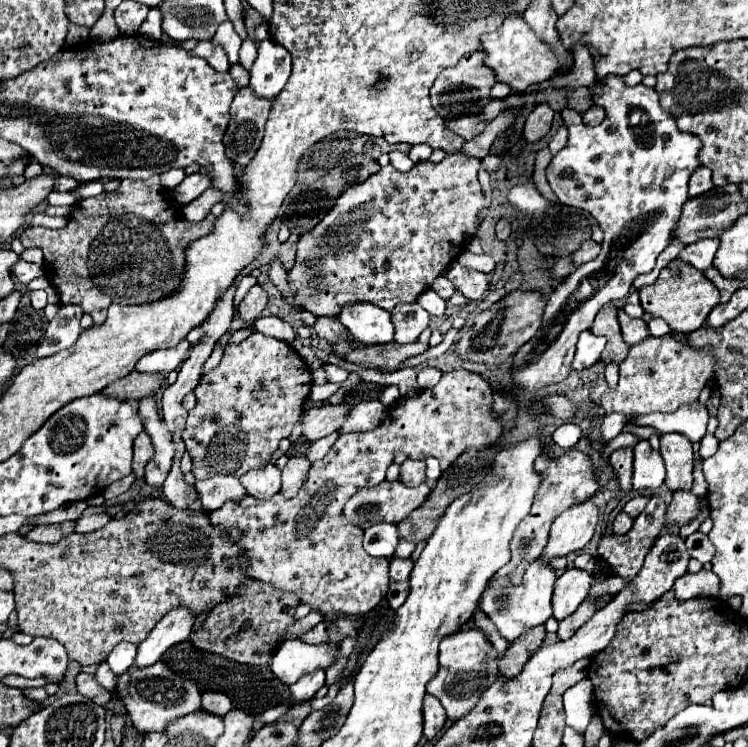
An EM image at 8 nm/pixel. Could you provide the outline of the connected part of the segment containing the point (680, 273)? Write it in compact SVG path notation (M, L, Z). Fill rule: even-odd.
M672 260L652 286L644 286L640 290L640 302L644 312L666 320L676 334L690 334L702 328L712 308L720 302L720 292L700 270L684 264L682 260Z

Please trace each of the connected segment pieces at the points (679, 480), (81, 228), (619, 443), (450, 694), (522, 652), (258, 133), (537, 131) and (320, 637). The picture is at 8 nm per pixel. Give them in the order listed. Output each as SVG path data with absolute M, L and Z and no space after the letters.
M662 434L660 454L666 464L666 486L676 490L692 488L692 442L684 434Z
M158 176L148 180L122 180L116 192L102 192L96 198L78 200L72 206L68 224L62 230L50 228L26 228L18 238L24 248L40 248L44 252L44 272L50 284L56 288L62 304L78 304L100 326L106 320L110 304L150 304L170 296L182 284L186 268L186 246L182 242L194 242L212 232L212 222L188 222L178 216L166 198L166 190Z
M630 432L620 433L606 445L606 448L604 448L602 452L602 456L604 456L604 458L609 457L612 452L620 448L633 447L639 441L640 439Z
M466 628L440 642L440 670L428 684L428 694L436 696L452 722L466 716L490 686L484 662L488 656L498 656L490 640L476 628Z
M540 626L540 628L532 628L532 632L526 632L524 636L520 636L520 640L514 640L508 646L508 650L498 656L500 674L506 678L518 676L522 672L524 664L528 662L528 658L542 646L544 636L546 636L546 630L544 630L544 626Z
M248 86L238 90L230 108L230 124L224 134L226 154L236 166L250 164L260 148L270 106L270 100L256 98Z
M538 104L530 116L526 118L524 124L524 138L528 142L538 142L542 140L550 128L552 128L552 120L554 120L554 110L548 104Z
M320 622L312 628L308 628L306 632L300 634L300 640L306 644L322 644L328 642L328 622Z

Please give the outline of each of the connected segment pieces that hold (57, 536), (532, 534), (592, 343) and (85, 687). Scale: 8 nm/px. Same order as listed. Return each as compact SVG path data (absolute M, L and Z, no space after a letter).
M62 522L62 524L48 524L48 526L36 526L32 528L26 538L32 542L46 542L46 544L56 544L64 536L74 532L74 522Z
M580 450L566 452L564 456L558 456L558 458L544 454L544 456L536 458L536 472L540 472L542 484L536 492L532 510L518 524L518 528L514 532L514 538L512 538L512 544L510 544L510 550L512 550L510 562L506 566L502 566L494 576L494 578L510 576L512 584L518 584L522 580L524 570L528 568L528 564L532 560L540 558L542 550L548 544L548 532L550 532L550 524L554 522L554 518L558 514L562 514L566 508L570 508L572 504L582 502L582 500L586 500L586 498L590 498L598 492L598 478L596 478L596 472L594 472L594 464L590 462L590 456L580 452Z
M590 330L580 334L578 340L578 348L576 348L576 356L572 360L572 368L574 370L584 370L590 368L598 362L602 350L606 346L606 338L604 336L594 336Z
M78 674L76 678L76 686L78 686L78 692L86 698L90 698L92 702L100 704L100 706L106 706L110 700L112 700L112 692L108 692L106 688L102 688L94 676L90 674Z

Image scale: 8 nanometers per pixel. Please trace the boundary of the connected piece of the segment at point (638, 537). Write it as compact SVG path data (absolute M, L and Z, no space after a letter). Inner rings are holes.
M648 504L646 510L640 516L636 516L634 526L632 526L632 530L628 534L603 536L602 540L598 542L598 556L604 558L608 562L608 566L614 570L614 574L620 576L620 578L624 578L626 584L630 584L632 578L640 572L644 556L652 548L654 540L660 536L662 528L664 528L666 510L668 510L668 504Z

